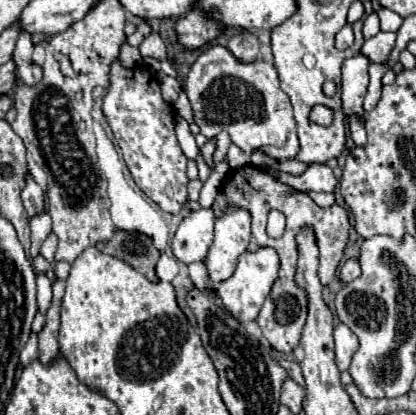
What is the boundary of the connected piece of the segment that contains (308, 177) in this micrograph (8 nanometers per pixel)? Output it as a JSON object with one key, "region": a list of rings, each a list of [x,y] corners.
{"region":[[[312,164],[304,174],[292,176],[286,172],[280,172],[272,166],[258,166],[260,170],[268,172],[274,180],[280,180],[282,184],[288,184],[296,190],[312,190],[312,192],[332,192],[336,188],[336,178],[332,170],[326,164]]]}

